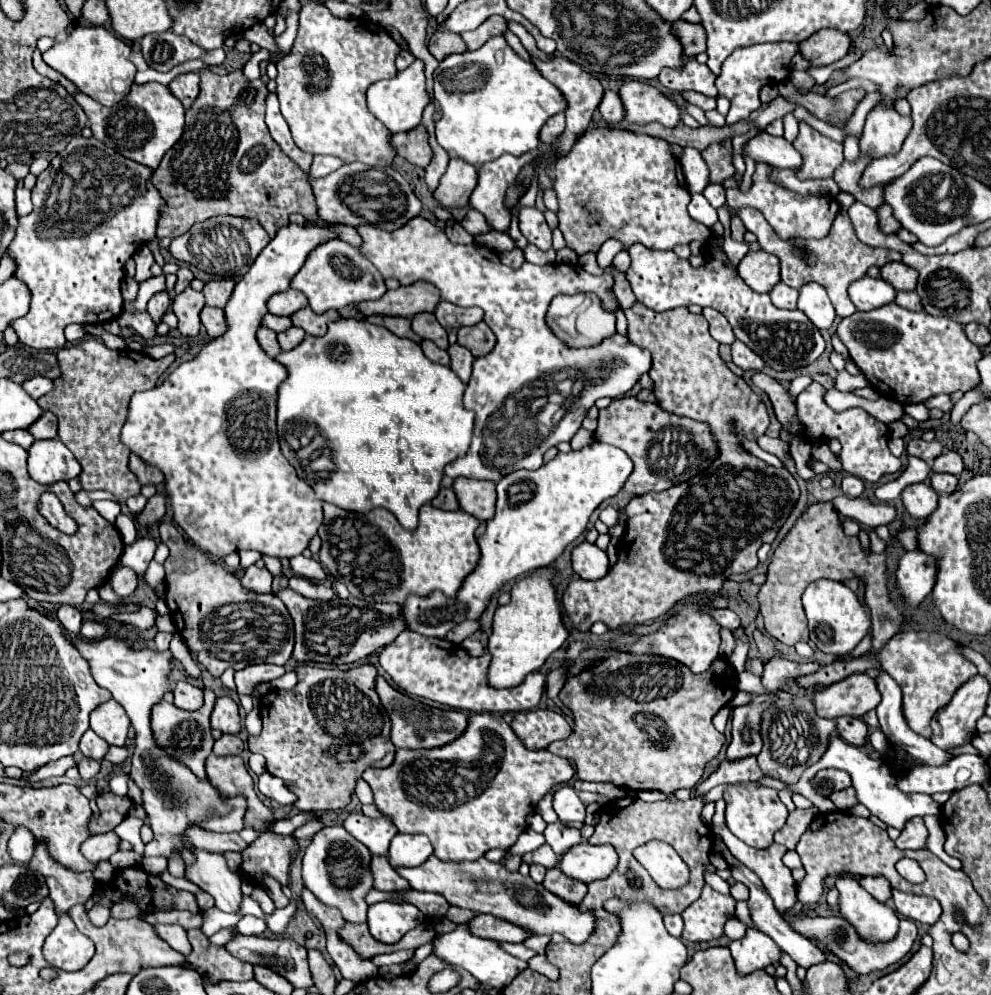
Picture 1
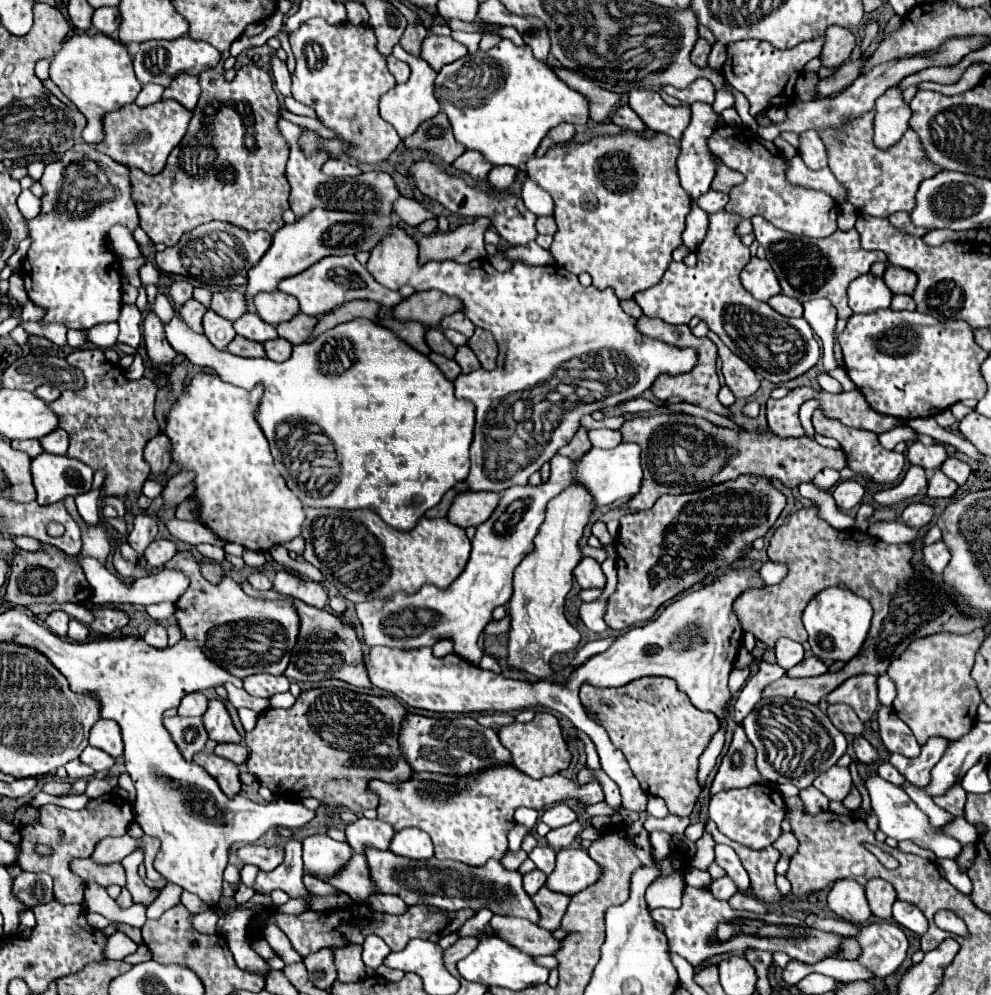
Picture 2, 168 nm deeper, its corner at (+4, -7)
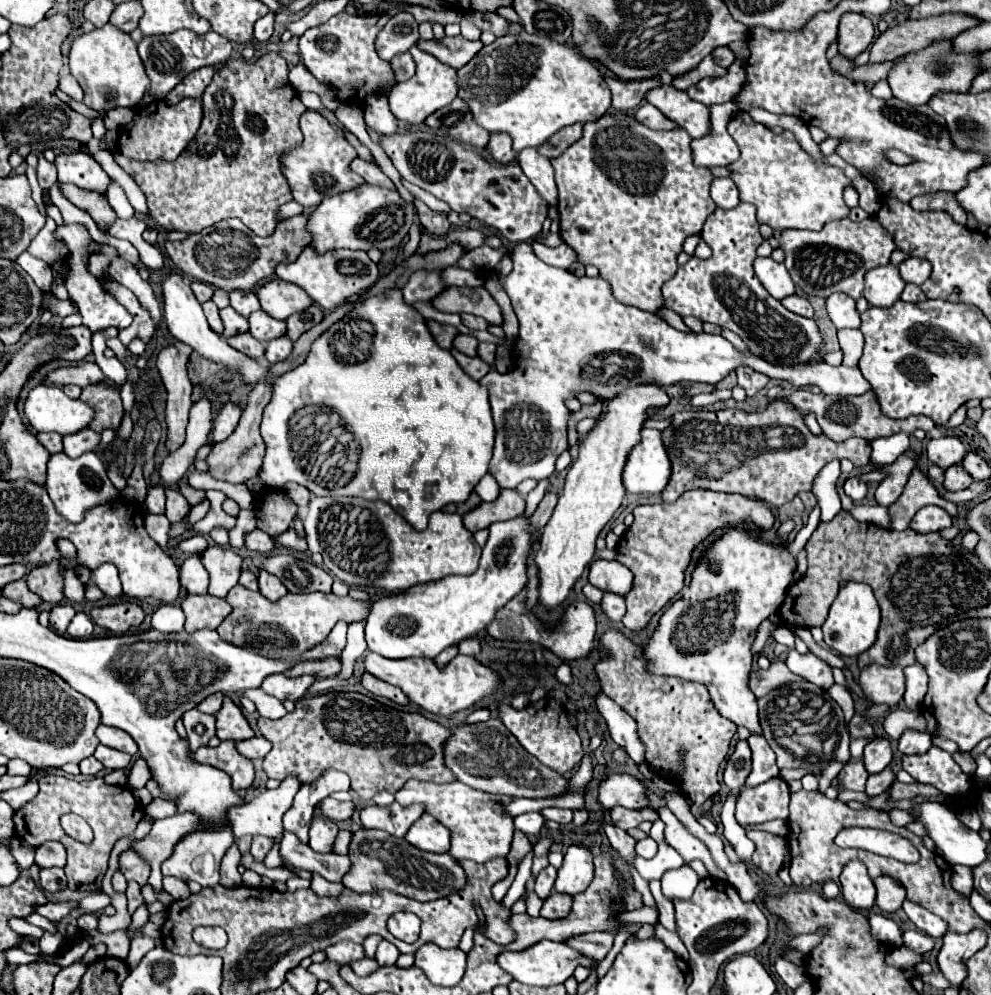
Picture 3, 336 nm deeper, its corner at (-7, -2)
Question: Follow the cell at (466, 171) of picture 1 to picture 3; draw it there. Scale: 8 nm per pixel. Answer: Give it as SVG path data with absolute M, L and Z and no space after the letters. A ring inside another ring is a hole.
M498 132L498 134L492 134L492 136L490 136L488 150L492 152L494 160L500 162L500 164L510 164L510 162L516 160L514 150L512 150L512 140L510 140L510 136L506 136L504 132Z

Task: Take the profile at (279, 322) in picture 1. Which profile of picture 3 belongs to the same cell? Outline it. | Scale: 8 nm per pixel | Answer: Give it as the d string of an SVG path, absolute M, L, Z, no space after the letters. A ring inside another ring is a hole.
M258 310L250 314L250 334L258 338L260 342L270 342L274 338L280 338L286 334L286 322L280 322L272 316L268 316L264 310Z

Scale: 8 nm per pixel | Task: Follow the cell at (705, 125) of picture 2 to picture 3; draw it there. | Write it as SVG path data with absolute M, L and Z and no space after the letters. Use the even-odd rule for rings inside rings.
M734 102L716 104L714 108L710 108L710 114L712 114L710 118L712 134L700 140L692 140L694 164L704 168L728 166L740 156L736 142L726 132L726 124L732 120L734 114L738 114L738 106Z

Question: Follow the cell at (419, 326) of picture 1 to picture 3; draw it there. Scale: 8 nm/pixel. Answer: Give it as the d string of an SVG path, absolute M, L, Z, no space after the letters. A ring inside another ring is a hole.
M460 334L454 340L454 348L466 356L476 356L478 354L478 340L470 334Z

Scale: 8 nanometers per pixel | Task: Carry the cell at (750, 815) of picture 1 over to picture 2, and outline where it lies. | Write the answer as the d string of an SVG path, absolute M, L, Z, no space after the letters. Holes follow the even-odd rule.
M765 783L721 791L709 803L709 817L717 823L719 831L751 849L763 849L781 835L781 821L785 817L785 811L787 809L781 793L773 785Z

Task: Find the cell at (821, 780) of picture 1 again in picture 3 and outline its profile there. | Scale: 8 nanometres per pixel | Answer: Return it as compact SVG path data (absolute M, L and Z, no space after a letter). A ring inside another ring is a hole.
M850 762L842 768L842 772L838 774L838 778L842 780L842 786L846 790L856 790L856 792L864 792L864 784L868 780L868 772L864 768L862 762Z

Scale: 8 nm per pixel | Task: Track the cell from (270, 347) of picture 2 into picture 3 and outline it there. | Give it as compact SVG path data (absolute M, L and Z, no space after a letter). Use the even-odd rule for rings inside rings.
M288 336L274 338L266 344L266 360L270 364L276 364L276 362L284 360L286 356L290 356L290 352L292 352L292 340Z

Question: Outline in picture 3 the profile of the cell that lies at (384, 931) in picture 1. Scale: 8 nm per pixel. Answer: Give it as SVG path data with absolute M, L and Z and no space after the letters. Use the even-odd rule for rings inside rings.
M382 940L380 944L378 944L378 950L376 950L376 962L380 964L380 966L392 966L392 964L396 964L396 958L400 956L400 952L398 952L398 948L394 946L394 944L390 944L388 940Z

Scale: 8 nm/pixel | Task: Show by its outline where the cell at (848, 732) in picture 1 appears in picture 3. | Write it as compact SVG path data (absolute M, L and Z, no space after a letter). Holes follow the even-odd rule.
M878 738L864 748L864 766L870 774L882 772L892 762L892 748L886 738Z

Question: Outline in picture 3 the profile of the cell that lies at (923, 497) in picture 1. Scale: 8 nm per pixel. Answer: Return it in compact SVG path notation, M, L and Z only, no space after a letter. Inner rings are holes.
M924 506L920 508L912 522L910 522L910 528L918 534L928 534L928 532L938 532L938 530L944 530L944 528L950 528L952 526L952 518L946 510L938 508L938 506Z

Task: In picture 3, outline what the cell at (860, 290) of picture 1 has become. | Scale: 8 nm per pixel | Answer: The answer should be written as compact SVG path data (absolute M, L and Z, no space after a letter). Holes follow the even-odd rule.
M886 264L866 272L864 296L870 302L870 306L890 308L900 298L904 286L906 284L900 278L898 268L894 264Z

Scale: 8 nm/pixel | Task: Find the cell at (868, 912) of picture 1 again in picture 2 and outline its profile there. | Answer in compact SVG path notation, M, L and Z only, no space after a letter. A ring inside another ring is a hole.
M851 879L835 881L835 885L827 895L827 903L829 909L835 911L841 919L855 925L863 925L871 917L871 909L865 899L863 887Z

